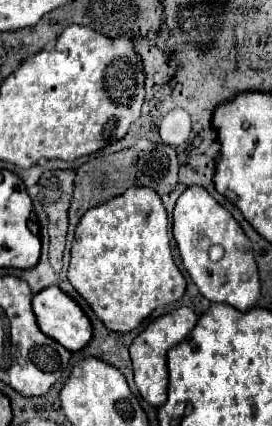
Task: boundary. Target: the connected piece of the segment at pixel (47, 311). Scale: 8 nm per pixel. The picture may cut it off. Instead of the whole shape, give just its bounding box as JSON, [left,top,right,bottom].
[33,286,93,352]

